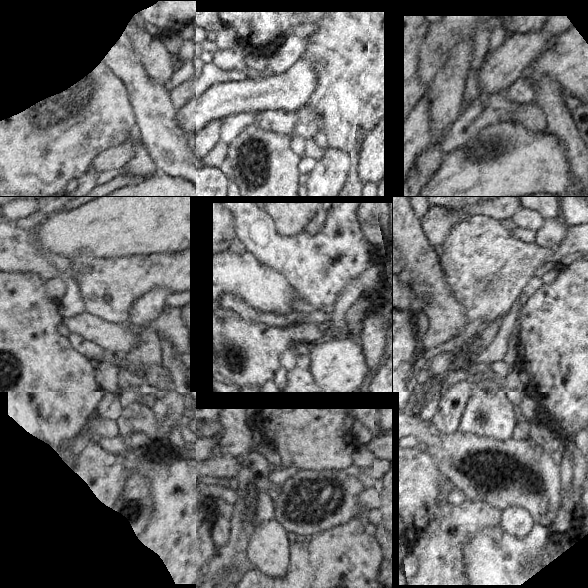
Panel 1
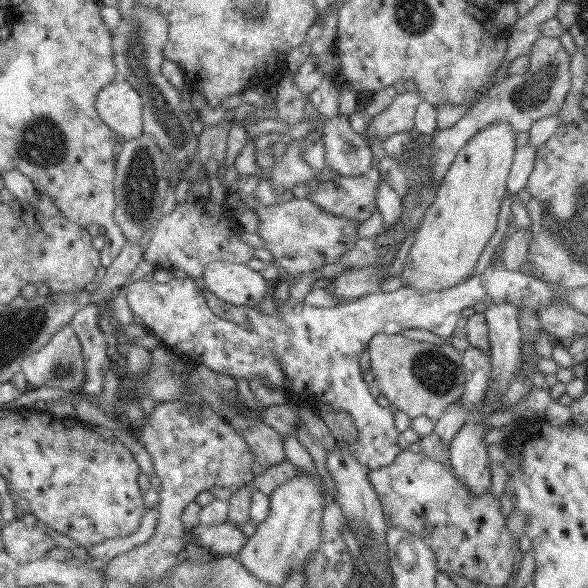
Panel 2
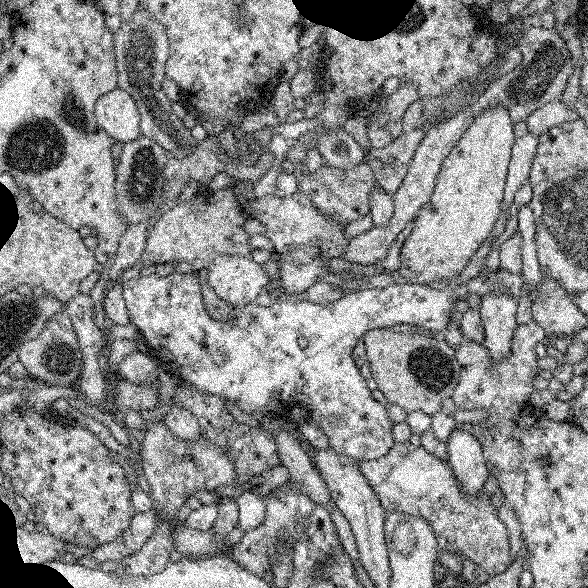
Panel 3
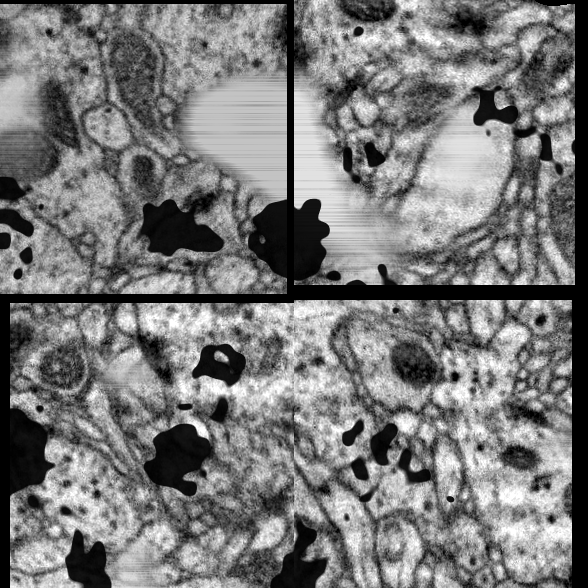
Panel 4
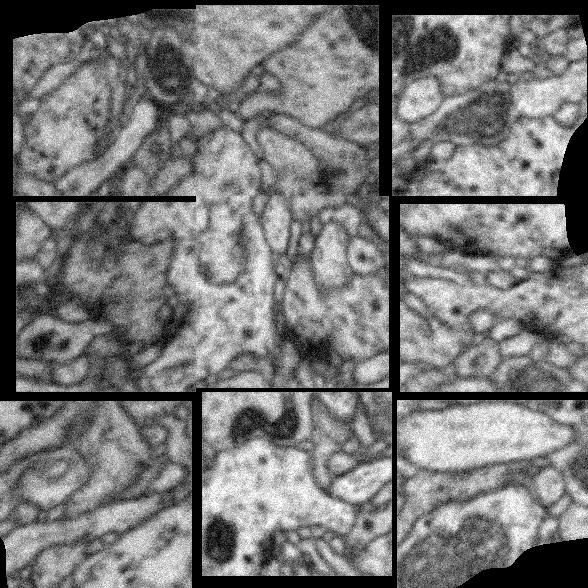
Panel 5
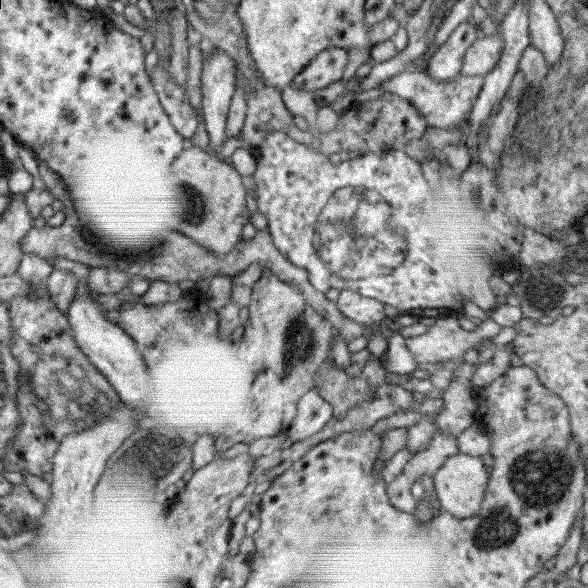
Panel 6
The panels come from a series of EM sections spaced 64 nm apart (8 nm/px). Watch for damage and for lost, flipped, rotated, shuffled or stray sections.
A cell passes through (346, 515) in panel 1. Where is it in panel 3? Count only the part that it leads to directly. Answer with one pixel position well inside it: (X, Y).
(141, 189)

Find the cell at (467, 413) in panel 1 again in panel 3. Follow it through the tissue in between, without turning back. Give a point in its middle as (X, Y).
(54, 356)

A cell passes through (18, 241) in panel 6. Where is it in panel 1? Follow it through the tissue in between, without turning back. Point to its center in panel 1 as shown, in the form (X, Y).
(58, 109)

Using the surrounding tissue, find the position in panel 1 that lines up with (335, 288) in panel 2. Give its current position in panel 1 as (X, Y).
(276, 300)

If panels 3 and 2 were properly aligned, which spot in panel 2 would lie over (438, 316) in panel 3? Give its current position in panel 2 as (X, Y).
(438, 319)

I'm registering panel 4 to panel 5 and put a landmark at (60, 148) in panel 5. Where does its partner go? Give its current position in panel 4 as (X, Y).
(99, 507)

